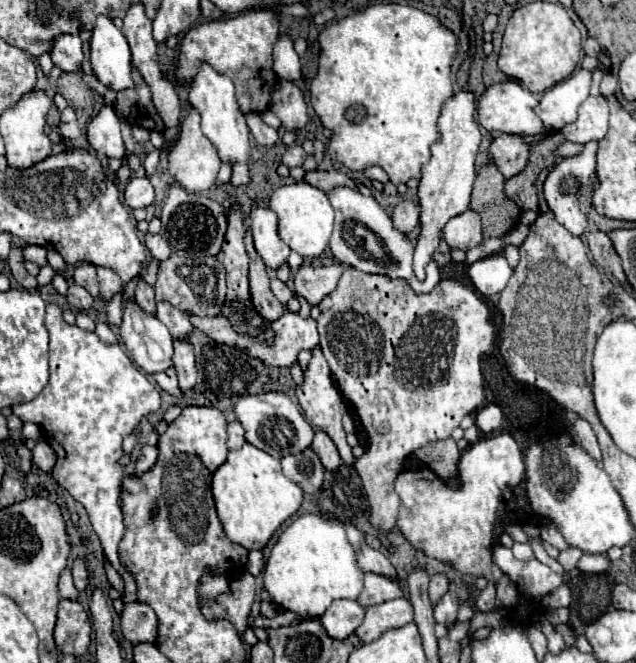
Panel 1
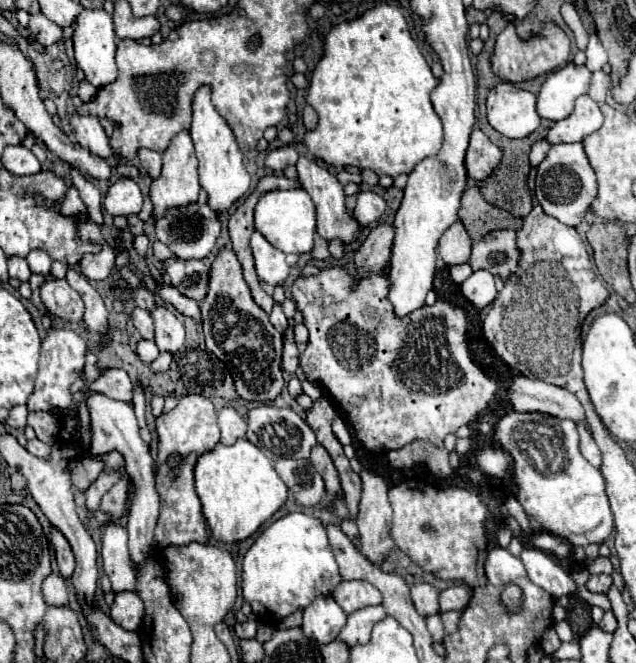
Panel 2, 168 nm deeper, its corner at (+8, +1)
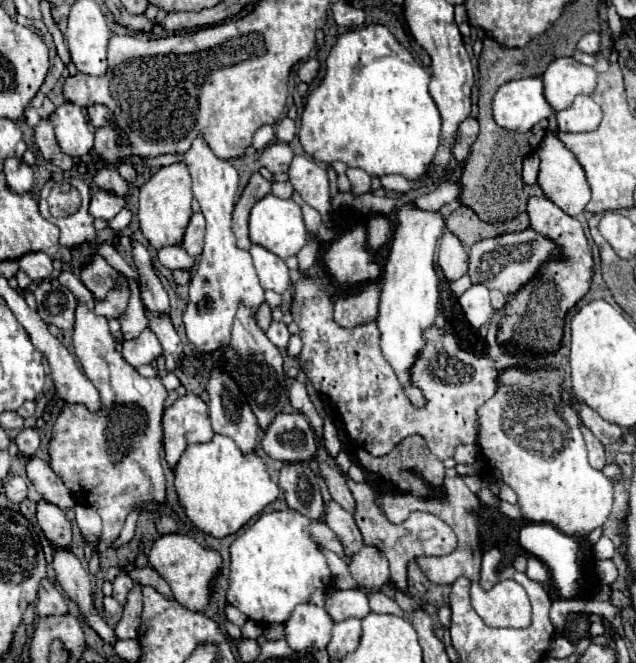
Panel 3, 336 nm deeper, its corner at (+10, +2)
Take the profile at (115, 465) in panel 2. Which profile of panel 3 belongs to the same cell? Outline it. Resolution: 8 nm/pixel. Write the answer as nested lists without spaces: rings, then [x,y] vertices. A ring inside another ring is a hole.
[[[62,272],[58,276],[60,284],[66,286],[74,296],[76,296],[76,326],[74,326],[74,352],[84,368],[84,374],[92,384],[98,388],[102,396],[102,410],[98,414],[88,412],[82,404],[64,404],[50,442],[50,464],[54,472],[64,480],[66,488],[72,492],[78,504],[88,504],[92,506],[100,518],[102,518],[102,536],[98,542],[98,552],[106,550],[120,534],[124,520],[132,508],[132,504],[146,506],[148,510],[156,510],[164,498],[166,498],[166,488],[164,488],[164,472],[160,464],[160,442],[162,442],[162,412],[164,412],[164,400],[168,392],[162,386],[162,380],[156,378],[144,378],[140,376],[116,350],[116,340],[108,328],[108,318],[98,316],[94,312],[96,298],[94,294],[82,284],[78,276],[72,272]]]

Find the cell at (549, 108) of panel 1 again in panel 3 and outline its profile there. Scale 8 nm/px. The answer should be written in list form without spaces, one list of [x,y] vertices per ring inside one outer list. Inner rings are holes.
[[[574,58],[554,60],[542,74],[544,96],[554,112],[572,106],[578,94],[590,94],[596,88],[596,72]]]

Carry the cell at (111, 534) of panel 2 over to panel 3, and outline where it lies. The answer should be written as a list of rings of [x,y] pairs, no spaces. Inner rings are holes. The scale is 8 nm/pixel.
[[[122,570],[122,572],[120,572],[116,578],[114,578],[112,586],[114,586],[112,598],[116,598],[120,604],[124,604],[126,594],[128,594],[128,588],[132,588],[132,578],[130,578],[130,574],[128,574],[126,570]]]

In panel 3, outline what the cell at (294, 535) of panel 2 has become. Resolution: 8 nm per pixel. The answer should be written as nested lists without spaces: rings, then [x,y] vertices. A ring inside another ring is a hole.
[[[294,510],[270,512],[262,514],[240,538],[230,546],[230,588],[228,588],[228,604],[236,606],[242,614],[246,614],[254,622],[286,622],[292,610],[298,604],[308,602],[314,590],[330,588],[332,574],[326,562],[326,556],[320,552],[318,544],[312,540],[308,532],[310,520]]]

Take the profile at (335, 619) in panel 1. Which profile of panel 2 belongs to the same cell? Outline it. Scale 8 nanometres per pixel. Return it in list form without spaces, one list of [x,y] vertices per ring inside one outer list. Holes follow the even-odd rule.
[[[332,597],[314,599],[302,615],[304,637],[310,637],[318,643],[330,643],[336,639],[340,629],[346,625],[346,613]]]

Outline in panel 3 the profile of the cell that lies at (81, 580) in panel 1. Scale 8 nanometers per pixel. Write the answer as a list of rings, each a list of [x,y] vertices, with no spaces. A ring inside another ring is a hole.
[[[40,500],[38,510],[36,510],[36,518],[38,518],[38,524],[42,526],[44,536],[50,540],[50,544],[56,550],[70,550],[70,546],[72,546],[70,522],[60,508]]]

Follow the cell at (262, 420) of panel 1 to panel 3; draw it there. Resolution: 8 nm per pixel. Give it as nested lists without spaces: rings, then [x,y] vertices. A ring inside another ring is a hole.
[[[278,414],[264,430],[262,450],[280,462],[314,464],[316,436],[304,414]]]

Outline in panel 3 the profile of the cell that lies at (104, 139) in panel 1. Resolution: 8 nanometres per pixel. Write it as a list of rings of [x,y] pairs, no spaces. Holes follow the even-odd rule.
[[[66,102],[56,108],[50,116],[50,122],[56,128],[56,138],[68,156],[82,156],[94,148],[94,132],[88,124],[88,116],[84,108]]]

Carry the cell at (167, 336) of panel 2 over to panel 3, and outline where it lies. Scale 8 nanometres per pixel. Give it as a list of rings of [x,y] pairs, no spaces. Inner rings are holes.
[[[134,242],[132,246],[134,246],[134,264],[136,264],[138,278],[140,278],[140,296],[142,296],[144,308],[154,314],[170,314],[168,294],[162,288],[162,284],[154,272],[148,250],[138,242]]]

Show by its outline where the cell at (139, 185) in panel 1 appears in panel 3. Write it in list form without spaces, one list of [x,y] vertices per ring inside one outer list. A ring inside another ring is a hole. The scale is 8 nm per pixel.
[[[98,190],[92,196],[90,202],[90,212],[94,218],[104,218],[104,220],[112,220],[120,210],[124,210],[128,206],[128,198],[126,196],[116,196],[112,192],[106,190]]]

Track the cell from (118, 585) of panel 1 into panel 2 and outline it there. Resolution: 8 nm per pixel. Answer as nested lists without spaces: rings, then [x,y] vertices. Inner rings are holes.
[[[132,591],[118,593],[116,599],[114,599],[110,615],[112,615],[112,621],[116,625],[120,625],[128,631],[138,631],[138,627],[142,623],[142,617],[144,617],[142,599]]]

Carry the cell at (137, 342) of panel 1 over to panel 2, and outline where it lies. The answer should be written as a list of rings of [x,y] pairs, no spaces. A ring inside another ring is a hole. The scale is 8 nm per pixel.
[[[142,339],[140,343],[138,343],[138,347],[136,347],[136,353],[138,353],[138,357],[144,361],[144,363],[152,363],[156,357],[158,357],[158,347],[156,347],[156,343],[154,341],[146,341],[146,339]]]

